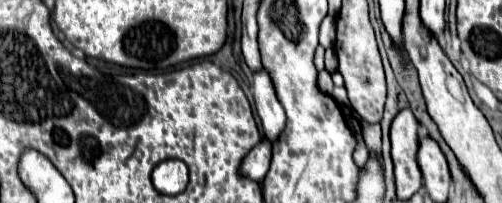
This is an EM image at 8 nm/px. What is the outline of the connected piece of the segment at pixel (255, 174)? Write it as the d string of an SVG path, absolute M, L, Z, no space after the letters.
M261 139L261 143L255 145L251 149L251 153L245 157L245 161L241 165L241 173L249 175L253 181L261 181L265 177L265 173L269 171L269 153L271 153L269 141Z

